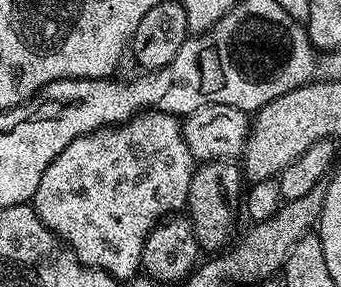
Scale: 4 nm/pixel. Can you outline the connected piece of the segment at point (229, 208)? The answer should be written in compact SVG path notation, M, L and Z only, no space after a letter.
M232 159L206 161L193 172L186 213L194 227L194 235L198 239L201 250L220 251L233 240L236 212L241 212L242 209L240 181L242 182L241 166Z

